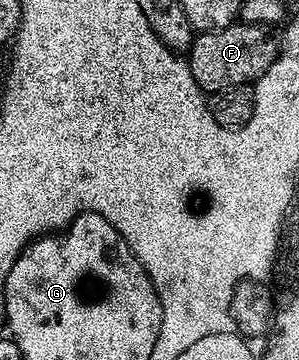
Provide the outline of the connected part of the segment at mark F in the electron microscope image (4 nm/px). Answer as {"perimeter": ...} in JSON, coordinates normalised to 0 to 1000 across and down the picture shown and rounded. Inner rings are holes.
{"perimeter":[[[786,61],[746,83],[649,97],[625,164],[659,236],[692,261],[766,244],[776,233],[843,236],[923,172],[933,153],[930,103],[923,111],[900,89],[910,86],[870,67]]]}

